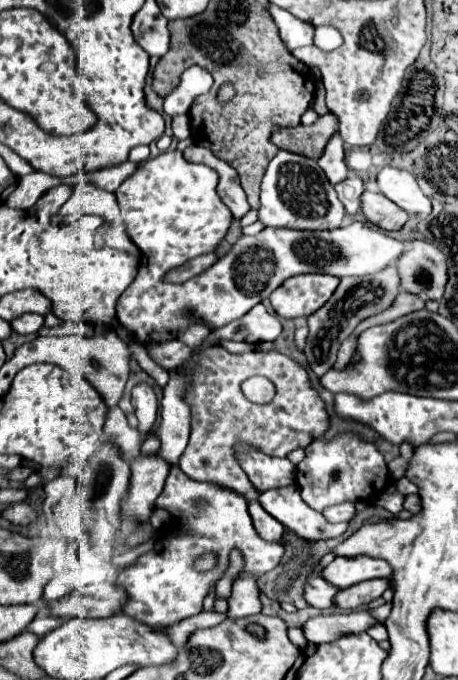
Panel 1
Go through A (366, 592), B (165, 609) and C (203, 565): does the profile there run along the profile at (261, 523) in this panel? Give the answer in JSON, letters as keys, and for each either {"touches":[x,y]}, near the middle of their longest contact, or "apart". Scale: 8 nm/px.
{"A":"apart","B":{"touches":[256,530]},"C":"apart"}

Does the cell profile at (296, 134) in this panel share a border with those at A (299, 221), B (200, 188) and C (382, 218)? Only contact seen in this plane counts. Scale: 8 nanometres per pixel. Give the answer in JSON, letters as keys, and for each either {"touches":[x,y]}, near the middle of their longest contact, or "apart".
{"A":{"touches":[298,154]},"B":"apart","C":"apart"}

